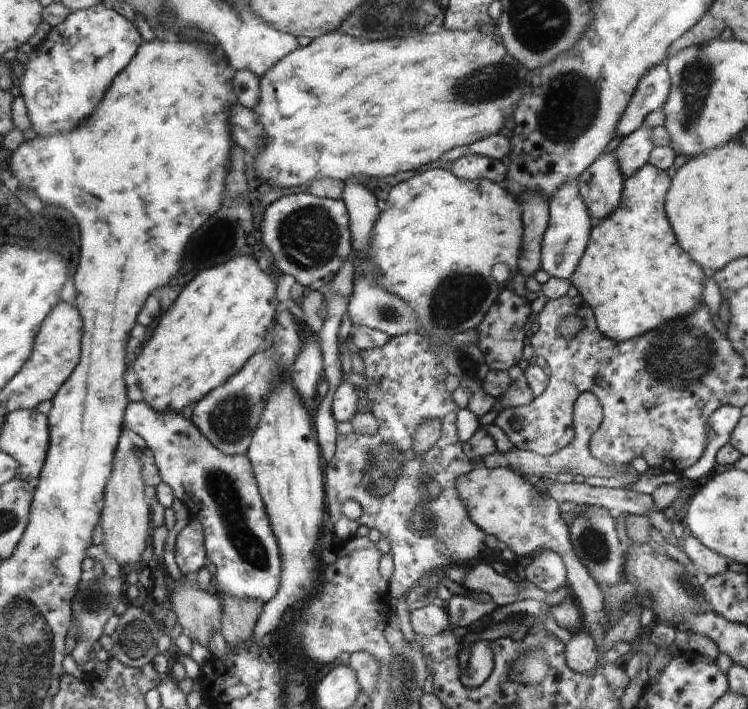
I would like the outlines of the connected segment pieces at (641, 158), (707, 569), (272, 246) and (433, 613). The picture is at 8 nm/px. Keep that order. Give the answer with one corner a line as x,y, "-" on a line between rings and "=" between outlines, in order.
642,124
632,134
622,137
619,146
613,150
625,179
637,173
648,163
650,152
654,148
649,130
=
691,535
681,541
684,543
686,556
692,561
699,574
705,573
713,577
728,570
729,560
706,548
696,537
=
312,193
290,194
271,203
264,212
261,228
264,244
271,250
276,266
302,286
322,292
334,280
332,272
340,270
352,250
346,207
342,199
327,199
=
434,604
414,609
410,612
410,622
414,632
424,639
452,629
446,609

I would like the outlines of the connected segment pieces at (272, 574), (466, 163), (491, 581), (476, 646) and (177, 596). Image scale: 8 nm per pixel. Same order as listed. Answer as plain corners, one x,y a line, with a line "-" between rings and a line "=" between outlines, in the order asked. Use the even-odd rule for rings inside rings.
131,401
129,408
126,409
125,421
128,426
132,426
134,432
144,438
147,447
152,450
155,465
162,478
161,482
170,486
174,496
188,509
191,518
197,518
204,524
206,550
209,561
216,567
213,580
219,595
231,594
238,598
260,599
263,604
269,601
278,590
282,563
278,541
260,496
250,459
246,455
224,454
180,412
161,413
144,401
-
194,440
202,442
202,456
198,458
198,462
190,462
184,456
184,446
188,446
188,442
=
469,152
452,163
451,170
458,178
471,181
486,180
486,183
503,184
508,179
508,165
506,161
483,157
=
491,559
478,562
477,565
470,567
464,575
462,584
468,590
490,594
497,606
524,598
537,598
551,607
555,607
560,600
575,602
574,597
566,589
558,589
551,593
544,592
528,582
514,582
506,575
499,575
492,568
=
478,641
473,643
468,665
461,682
470,689
478,688
486,682
493,668
493,656
489,641
=
186,576
179,581
175,581
170,593
170,601
172,608
178,617
178,623
182,628
186,628
188,636
194,640
198,640
200,644
208,648
207,642
211,634
220,630
223,618
223,604
220,596
214,596
207,591
202,590
196,583
196,576

